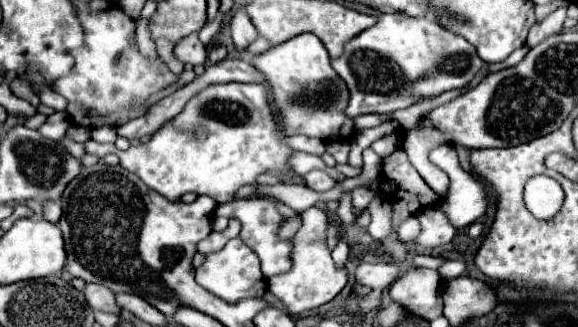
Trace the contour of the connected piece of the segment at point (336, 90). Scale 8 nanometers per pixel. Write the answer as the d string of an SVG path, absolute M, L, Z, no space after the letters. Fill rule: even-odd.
M302 33L274 45L256 55L252 65L266 77L266 85L272 89L274 107L282 119L280 129L284 135L306 135L322 141L334 141L342 137L342 127L346 121L350 121L348 127L352 127L350 135L354 133L354 121L344 113L350 93L342 77L338 77L338 73L330 67L328 51L316 35Z

